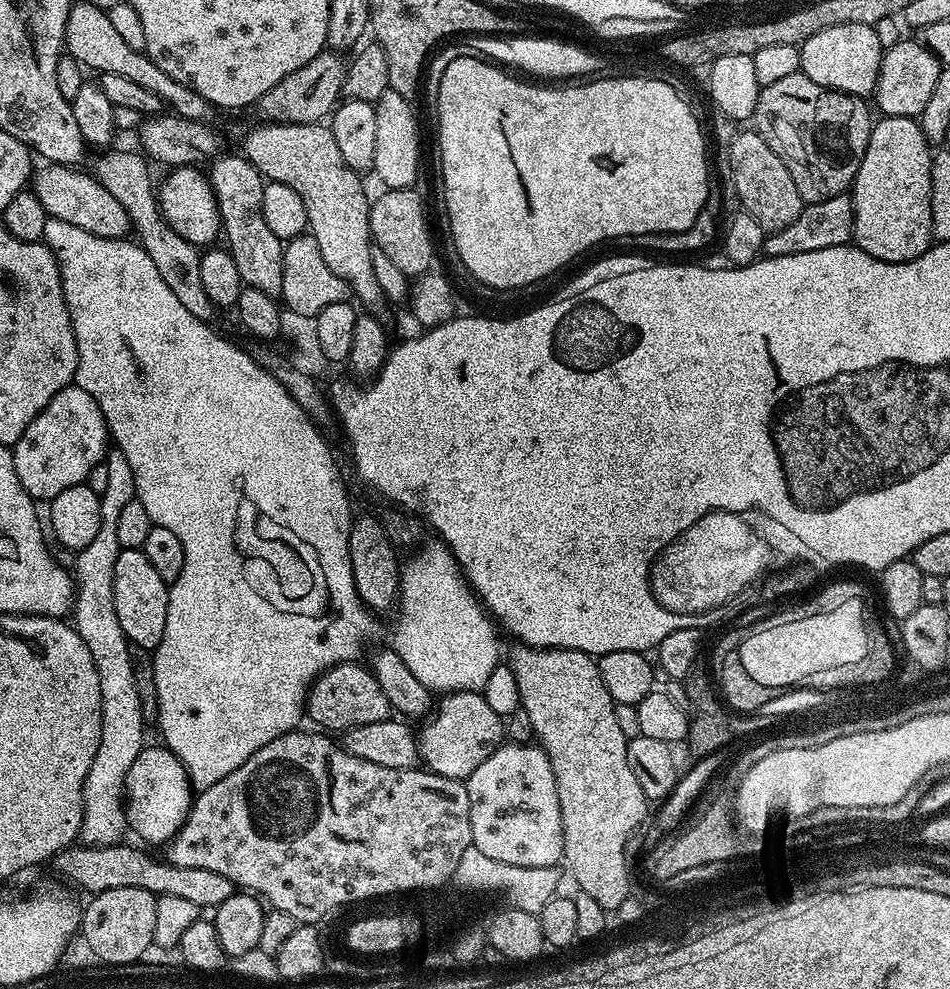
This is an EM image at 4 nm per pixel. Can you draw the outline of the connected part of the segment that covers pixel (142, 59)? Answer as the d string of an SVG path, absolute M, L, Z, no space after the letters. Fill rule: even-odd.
M87 2L73 3L70 14L66 18L66 30L64 31L64 48L67 55L73 56L85 69L93 68L96 74L109 72L110 74L122 74L130 78L137 86L143 86L146 90L158 94L158 98L165 105L168 104L175 115L191 120L211 121L214 109L202 94L194 94L190 86L182 86L182 82L174 82L170 74L158 70L154 62L148 57L147 52L133 50L130 45L114 31L107 11L98 6L90 6Z

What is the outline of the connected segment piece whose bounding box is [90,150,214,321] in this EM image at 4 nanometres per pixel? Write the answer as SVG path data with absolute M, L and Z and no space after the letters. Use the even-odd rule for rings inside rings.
M104 150L99 153L101 156L90 165L92 175L99 184L106 186L106 190L110 190L110 194L114 194L114 198L118 198L118 202L122 202L131 227L140 235L140 247L146 250L146 254L150 254L150 260L154 262L154 266L158 266L158 272L165 279L166 286L174 290L178 302L182 302L182 306L186 306L186 310L190 310L194 318L211 321L214 305L202 286L201 249L182 238L182 234L178 234L164 221L164 216L160 212L158 188L155 183L152 185L149 161L139 151L112 151Z

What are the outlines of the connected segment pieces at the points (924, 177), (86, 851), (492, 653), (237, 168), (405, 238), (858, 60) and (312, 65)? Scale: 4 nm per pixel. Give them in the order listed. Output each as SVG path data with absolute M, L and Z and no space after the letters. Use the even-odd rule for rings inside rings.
M881 115L879 119L872 125L872 133L870 134L870 142L866 146L866 154L862 158L862 162L858 166L858 174L852 179L852 187L850 189L850 197L853 204L853 230L851 239L854 241L855 247L861 248L866 254L870 254L874 258L878 258L882 262L894 262L901 264L902 262L910 262L914 258L918 258L926 249L932 247L934 237L932 235L932 158L934 152L930 147L927 138L922 134L919 119L911 116L886 116Z
M128 842L111 844L101 848L91 846L65 848L57 856L52 857L50 867L62 879L69 880L70 883L77 884L80 888L85 888L88 894L105 892L106 890L118 890L118 886L138 886L142 890L150 890L156 897L174 894L176 898L186 898L188 901L194 902L194 906L200 908L205 905L217 907L222 902L226 902L226 898L230 898L234 891L230 878L222 878L222 874L214 874L214 870L198 870L198 866L174 866L162 858L155 860L154 857L147 856L146 853L139 852L136 848L131 848Z
M429 539L412 554L400 566L400 595L390 647L398 654L398 658L402 658L402 662L406 662L410 674L414 674L414 678L418 678L418 682L422 682L422 686L426 686L431 693L480 692L486 686L486 678L490 678L490 670L494 670L498 663L497 629L477 600L476 593L469 588L452 552L439 539Z
M221 154L211 161L206 175L212 183L216 205L220 211L222 236L226 247L234 258L234 266L238 266L241 285L257 288L277 298L282 294L282 258L284 244L266 226L266 218L262 214L262 194L266 183L260 171L242 154L227 156Z
M394 187L384 190L384 193L377 200L375 197L371 201L368 209L368 225L372 231L373 245L380 248L382 254L386 254L386 258L390 258L390 262L394 262L394 266L398 266L398 270L405 272L409 278L422 276L433 267L432 232L428 229L428 216L424 213L424 204L420 201L420 196L416 193L416 190Z
M873 25L830 26L830 30L818 30L818 34L806 38L799 49L800 71L810 78L810 82L818 82L818 86L826 86L836 92L845 92L847 96L868 98L875 93L884 49L878 42Z
M325 50L310 58L306 66L298 66L298 70L286 74L278 86L262 94L258 101L259 119L274 124L318 124L327 121L343 93L346 64L339 56L335 51Z

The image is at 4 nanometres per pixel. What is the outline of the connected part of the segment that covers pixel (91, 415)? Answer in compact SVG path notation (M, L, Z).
M69 386L58 390L58 394L50 398L50 402L38 414L38 418L34 418L30 426L26 426L26 434L18 438L18 442L12 448L14 470L18 470L18 480L22 482L26 494L30 494L37 502L50 502L55 496L62 494L62 490L85 483L90 470L94 470L94 466L98 466L105 459L109 448L108 424L98 402L94 402L94 398L86 394L86 390Z

